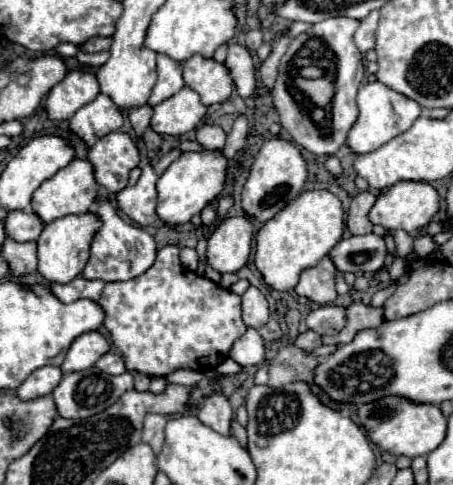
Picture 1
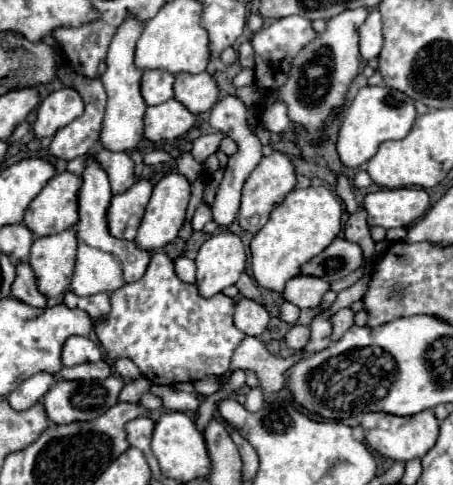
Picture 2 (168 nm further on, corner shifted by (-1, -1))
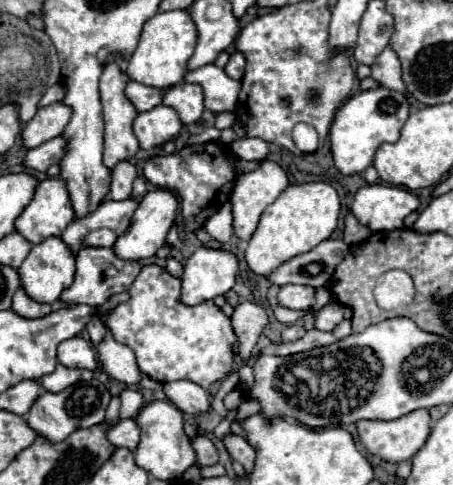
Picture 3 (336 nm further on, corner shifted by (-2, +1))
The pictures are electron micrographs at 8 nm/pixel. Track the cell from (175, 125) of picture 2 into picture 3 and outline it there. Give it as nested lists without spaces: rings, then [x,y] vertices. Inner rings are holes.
[[[160,105],[152,111],[138,113],[138,117],[134,119],[134,135],[138,137],[142,149],[152,149],[170,141],[180,133],[180,129],[182,121],[178,113],[168,105]]]

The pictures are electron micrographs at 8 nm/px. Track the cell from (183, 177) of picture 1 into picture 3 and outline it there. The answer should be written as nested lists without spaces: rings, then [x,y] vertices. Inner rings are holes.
[[[168,189],[148,191],[140,201],[128,231],[124,235],[120,235],[120,239],[114,243],[116,255],[120,255],[120,259],[136,259],[136,261],[142,261],[142,259],[148,259],[148,257],[156,255],[156,251],[166,241],[166,235],[168,235],[168,231],[170,231],[170,227],[176,219],[178,207],[180,207],[180,203],[178,203],[178,199],[172,191],[168,191]]]

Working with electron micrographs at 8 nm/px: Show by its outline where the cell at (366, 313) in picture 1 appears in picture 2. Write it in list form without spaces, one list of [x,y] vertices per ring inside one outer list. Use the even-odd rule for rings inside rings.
[[[341,309],[341,311],[331,315],[331,327],[333,327],[331,339],[333,341],[337,341],[337,339],[341,339],[345,335],[345,331],[353,325],[353,317],[355,317],[355,313],[351,309]]]

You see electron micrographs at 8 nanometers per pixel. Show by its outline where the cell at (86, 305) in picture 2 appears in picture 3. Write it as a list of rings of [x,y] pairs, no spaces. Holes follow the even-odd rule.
[[[92,315],[92,319],[90,319],[90,323],[88,323],[88,333],[90,333],[90,337],[92,337],[92,343],[94,345],[98,345],[100,341],[102,341],[102,337],[104,337],[104,333],[106,333],[106,325],[102,323],[102,319],[100,319],[100,315]]]

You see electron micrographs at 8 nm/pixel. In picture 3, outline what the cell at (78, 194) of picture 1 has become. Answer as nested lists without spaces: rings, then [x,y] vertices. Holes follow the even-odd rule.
[[[56,177],[40,181],[34,199],[16,219],[16,231],[30,243],[40,243],[46,237],[62,235],[62,231],[74,221],[72,203],[66,191],[66,183]]]

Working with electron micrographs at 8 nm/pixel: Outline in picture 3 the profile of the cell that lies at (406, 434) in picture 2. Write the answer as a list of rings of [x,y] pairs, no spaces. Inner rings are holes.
[[[416,409],[394,421],[358,421],[356,427],[358,427],[360,441],[364,443],[368,453],[378,455],[390,463],[400,463],[400,461],[412,459],[416,451],[420,451],[420,447],[426,443],[432,431],[432,419],[428,409]]]

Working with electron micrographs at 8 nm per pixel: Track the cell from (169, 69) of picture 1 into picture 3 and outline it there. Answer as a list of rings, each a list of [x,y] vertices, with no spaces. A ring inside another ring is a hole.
[[[130,81],[126,87],[126,95],[128,95],[128,99],[132,99],[132,103],[136,105],[138,111],[150,111],[162,103],[164,91],[160,87],[150,87],[150,85],[144,85],[138,81]]]

